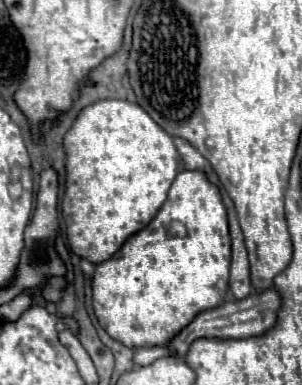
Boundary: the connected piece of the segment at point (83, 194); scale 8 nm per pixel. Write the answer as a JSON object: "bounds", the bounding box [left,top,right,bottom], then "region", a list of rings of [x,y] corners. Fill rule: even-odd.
{"bounds":[61,100,181,264],"region":[[[99,100],[83,108],[71,130],[65,134],[63,148],[67,154],[67,180],[61,212],[67,244],[77,256],[101,264],[155,218],[173,180],[181,172],[181,154],[177,152],[173,138],[161,130],[141,106],[127,100]]]}

